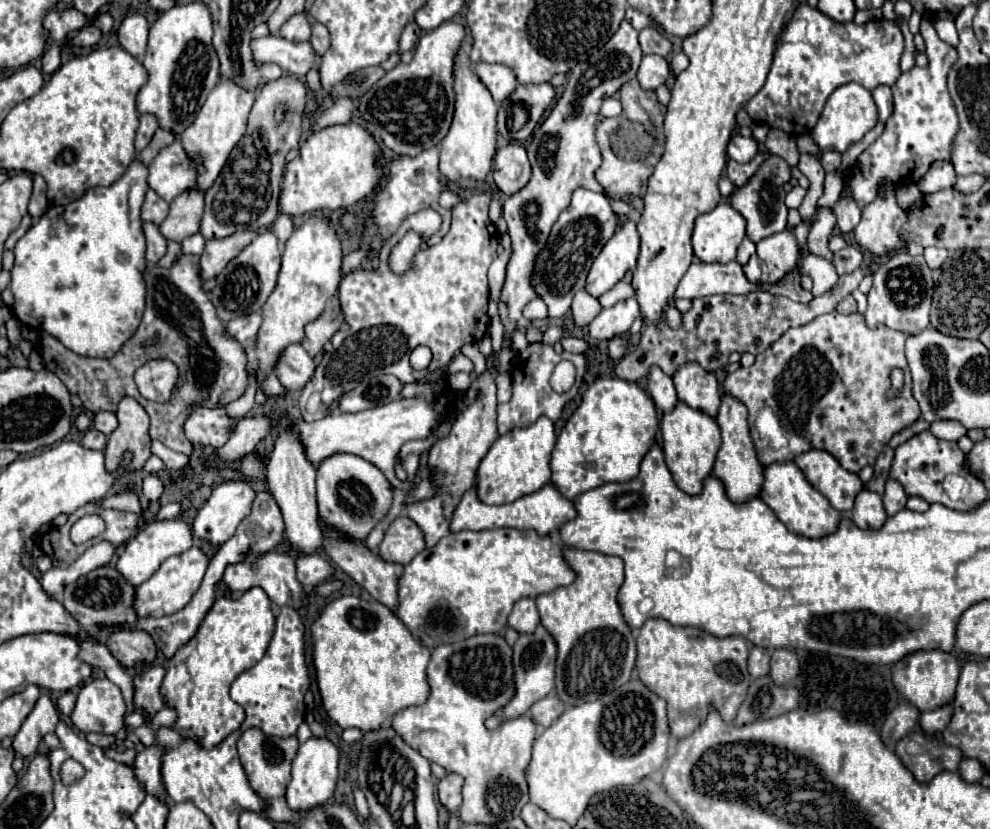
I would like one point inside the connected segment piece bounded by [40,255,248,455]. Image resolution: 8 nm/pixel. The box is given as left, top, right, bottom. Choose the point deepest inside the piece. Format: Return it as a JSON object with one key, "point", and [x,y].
{"point":[179,323]}

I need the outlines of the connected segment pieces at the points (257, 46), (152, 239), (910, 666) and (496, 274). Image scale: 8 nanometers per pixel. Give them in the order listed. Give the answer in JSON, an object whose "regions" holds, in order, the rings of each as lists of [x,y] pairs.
{"regions":[[[[268,35],[260,39],[252,39],[250,43],[252,55],[260,63],[276,63],[286,73],[294,73],[300,79],[314,67],[316,55],[310,43],[290,43],[282,37]]],[[[144,223],[144,235],[146,235],[146,259],[150,263],[158,263],[166,255],[166,239],[158,231],[154,223]]],[[[920,651],[904,657],[892,669],[892,681],[896,689],[914,705],[920,713],[930,709],[938,709],[938,705],[946,705],[946,701],[954,701],[954,689],[958,685],[960,667],[956,657],[944,651]]],[[[508,233],[502,235],[502,247],[504,247],[504,253],[494,259],[494,263],[490,265],[490,271],[488,271],[488,279],[490,279],[490,299],[492,299],[494,303],[500,303],[500,291],[502,291],[502,285],[504,285],[506,263],[508,263],[508,259],[510,259],[510,237],[508,237]]]]}

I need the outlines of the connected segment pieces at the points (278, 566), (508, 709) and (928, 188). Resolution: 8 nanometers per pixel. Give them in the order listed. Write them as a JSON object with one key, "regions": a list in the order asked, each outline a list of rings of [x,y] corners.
{"regions":[[[[282,551],[250,553],[250,557],[246,557],[244,561],[238,561],[238,565],[228,565],[222,579],[234,593],[246,593],[246,589],[260,587],[270,597],[270,601],[274,601],[278,607],[292,605],[298,609],[304,603],[304,595],[302,595],[304,589],[296,581],[296,573],[294,573],[294,559]]],[[[538,625],[538,629],[530,635],[520,635],[520,639],[514,643],[514,657],[512,657],[512,665],[514,665],[514,697],[502,707],[498,709],[498,713],[492,713],[486,719],[486,729],[498,729],[498,725],[502,725],[502,721],[508,721],[510,717],[520,717],[524,713],[528,713],[528,709],[540,701],[542,697],[546,697],[552,689],[554,689],[554,661],[556,661],[556,643],[552,639],[552,635]]],[[[936,161],[932,163],[930,171],[924,175],[924,179],[918,183],[918,189],[922,193],[936,193],[942,189],[948,189],[956,183],[956,173],[950,161]]]]}

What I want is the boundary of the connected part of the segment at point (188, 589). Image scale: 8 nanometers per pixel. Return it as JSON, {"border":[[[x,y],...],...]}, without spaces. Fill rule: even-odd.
{"border":[[[190,547],[186,553],[168,557],[150,579],[146,579],[142,585],[136,587],[134,609],[138,609],[138,617],[162,617],[166,613],[176,613],[178,609],[182,609],[200,587],[206,567],[208,557],[198,547]]]}

